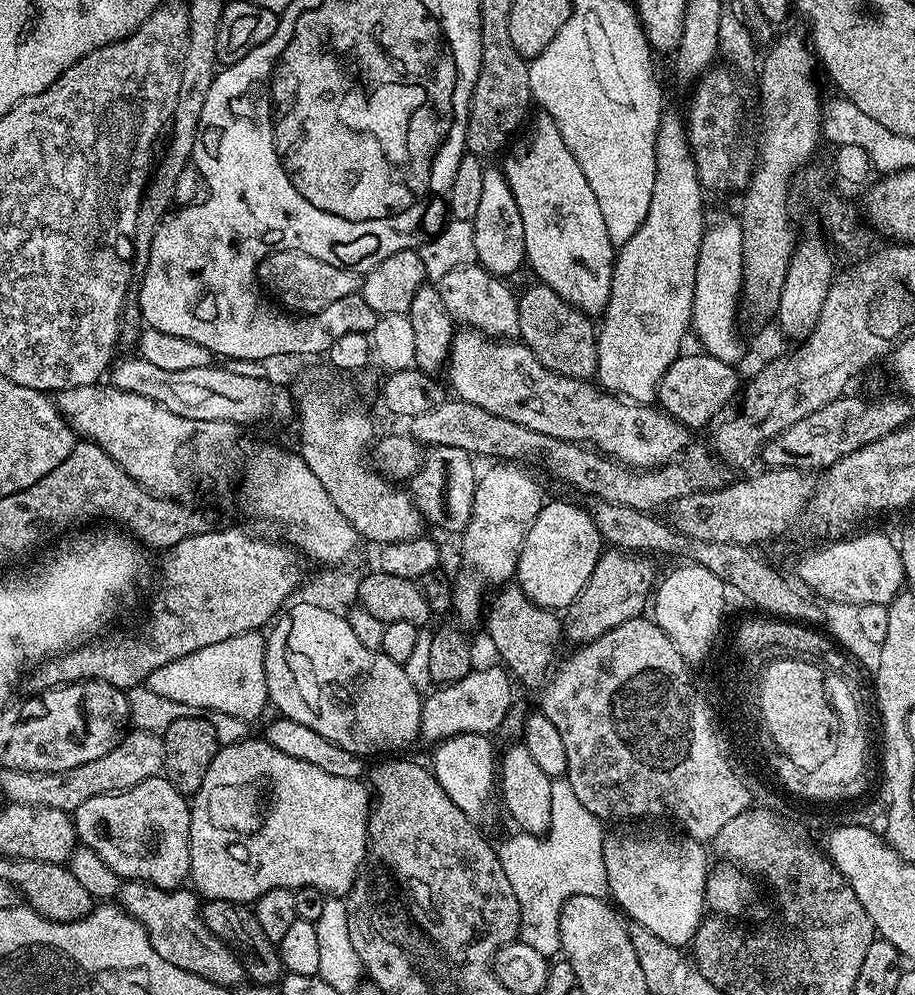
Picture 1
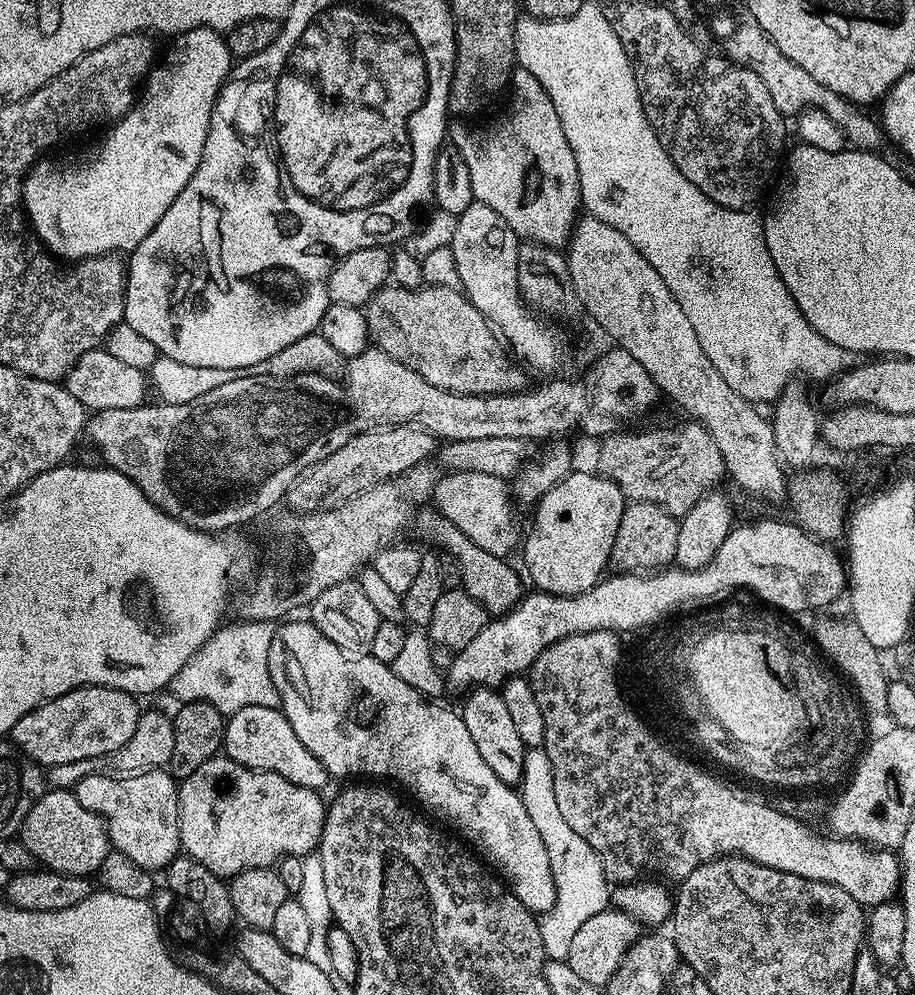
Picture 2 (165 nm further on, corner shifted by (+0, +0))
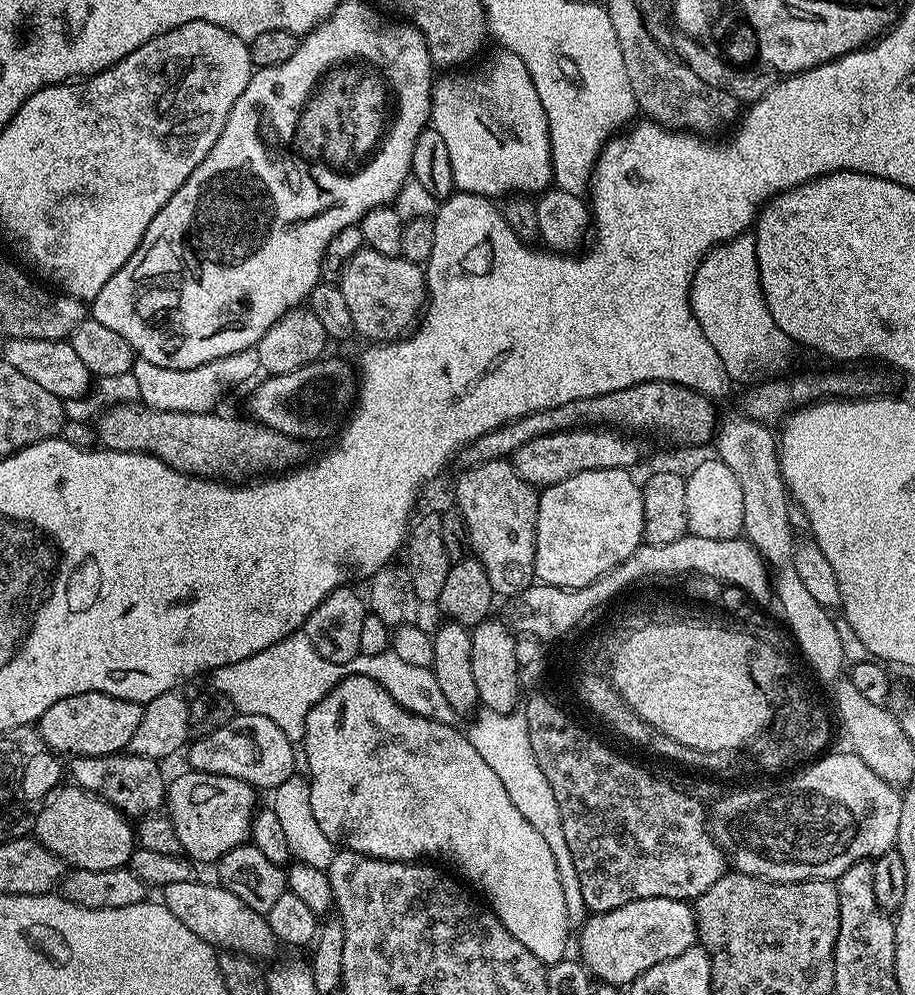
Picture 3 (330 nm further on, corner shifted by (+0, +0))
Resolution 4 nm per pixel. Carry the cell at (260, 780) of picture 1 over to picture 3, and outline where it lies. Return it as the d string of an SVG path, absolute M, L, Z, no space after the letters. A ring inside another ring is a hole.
M184 770L166 788L166 812L178 830L183 855L193 862L219 862L222 854L234 850L252 835L252 817L258 807L257 789L238 778L222 774Z

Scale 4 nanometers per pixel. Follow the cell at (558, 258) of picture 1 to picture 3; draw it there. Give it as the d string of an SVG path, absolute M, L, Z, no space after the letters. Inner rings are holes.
M496 50L496 53L481 66L477 72L464 72L468 70L452 70L444 77L437 79L432 86L432 114L430 117L431 127L442 134L442 142L446 142L446 154L450 154L450 171L454 173L454 182L457 189L469 192L475 196L489 198L507 197L509 194L540 194L553 183L552 159L550 158L550 130L546 122L546 110L542 110L542 102L538 98L538 90L534 90L534 78L530 78L530 70L522 63L518 54L507 50Z

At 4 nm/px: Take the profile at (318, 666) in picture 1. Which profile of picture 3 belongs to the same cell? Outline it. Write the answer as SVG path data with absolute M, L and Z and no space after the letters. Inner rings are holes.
M347 675L338 682L338 686L334 686L334 690L330 690L330 694L326 694L326 698L322 698L322 702L318 702L310 710L304 727L302 747L304 747L304 752L302 748L303 763L304 760L308 763L306 776L309 780L310 807L314 812L314 818L317 819L319 829L326 834L326 838L332 844L349 852L366 854L383 860L416 862L421 858L432 858L428 856L449 856L453 866L457 868L455 871L477 893L484 892L483 899L490 905L493 914L502 922L502 926L506 926L506 930L510 930L510 934L514 934L514 938L518 938L518 942L522 942L522 946L526 946L526 950L530 950L530 954L534 954L539 960L545 962L565 959L567 952L564 951L568 948L570 921L554 854L550 854L550 846L546 846L546 838L542 838L542 834L538 834L538 830L534 830L534 826L530 826L530 822L522 818L518 806L510 802L510 794L506 794L506 786L502 786L502 778L498 778L498 774L494 774L494 770L486 766L486 758L482 758L482 754L474 750L474 746L461 729L459 732L452 724L443 724L437 720L422 718L418 714L407 712L402 706L398 706L398 702L394 702L394 698L390 698L390 694L386 694L386 690L378 682L365 676Z

